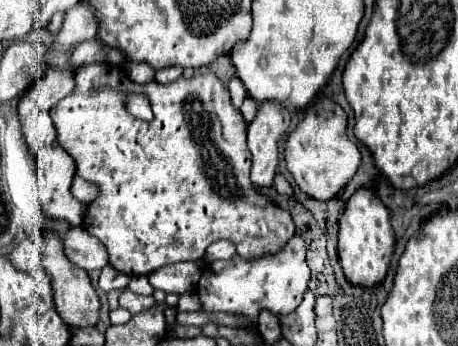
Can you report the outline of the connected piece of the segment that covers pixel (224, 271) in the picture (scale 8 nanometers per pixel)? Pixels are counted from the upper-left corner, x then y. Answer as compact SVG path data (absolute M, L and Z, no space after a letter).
M300 236L290 238L290 244L278 252L278 256L266 256L266 260L242 260L238 254L230 260L210 262L198 284L196 294L204 310L210 312L228 312L238 314L248 320L248 324L258 322L258 314L268 310L272 314L290 314L302 302L304 292L308 290L310 268L306 264L306 248Z

